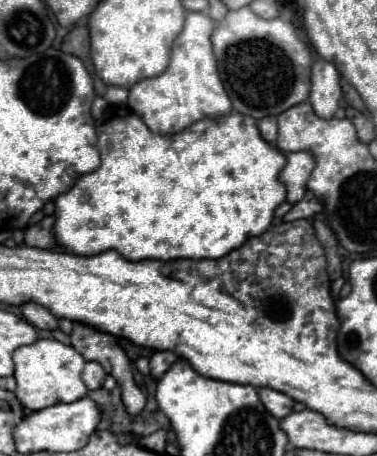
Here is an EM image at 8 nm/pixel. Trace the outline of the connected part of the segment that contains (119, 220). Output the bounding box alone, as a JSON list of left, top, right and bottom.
[53,107,285,261]

